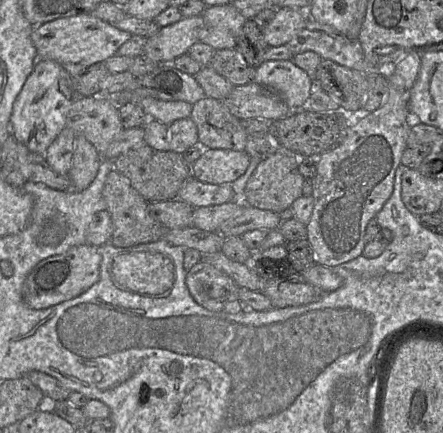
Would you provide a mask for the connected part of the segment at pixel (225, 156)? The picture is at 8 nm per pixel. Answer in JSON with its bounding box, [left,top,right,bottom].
[191,149,250,184]

